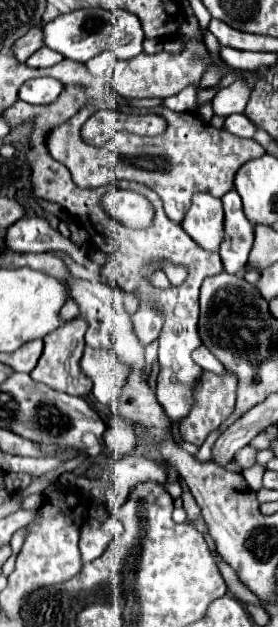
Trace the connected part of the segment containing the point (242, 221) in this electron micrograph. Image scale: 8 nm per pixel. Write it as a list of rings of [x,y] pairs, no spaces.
[[[234,188],[222,196],[222,204],[226,236],[220,246],[220,258],[228,274],[240,274],[246,268],[246,260],[252,250],[254,224],[244,216],[242,200]]]

